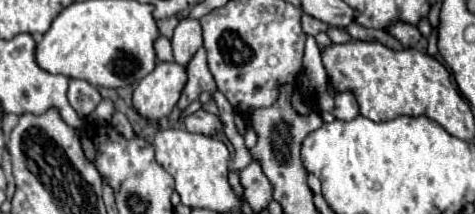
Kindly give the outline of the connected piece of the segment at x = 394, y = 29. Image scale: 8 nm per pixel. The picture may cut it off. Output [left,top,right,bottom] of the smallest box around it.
[385,21,421,47]

